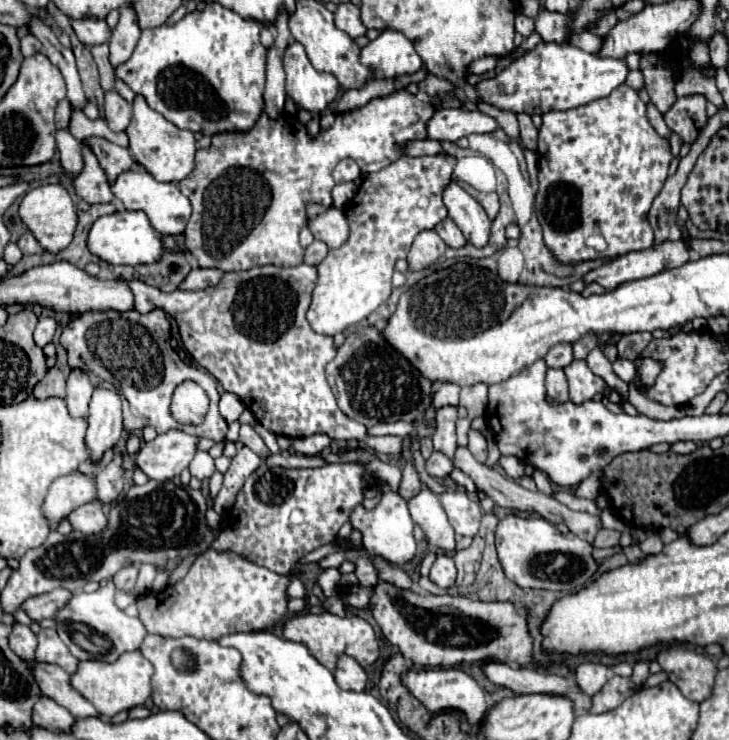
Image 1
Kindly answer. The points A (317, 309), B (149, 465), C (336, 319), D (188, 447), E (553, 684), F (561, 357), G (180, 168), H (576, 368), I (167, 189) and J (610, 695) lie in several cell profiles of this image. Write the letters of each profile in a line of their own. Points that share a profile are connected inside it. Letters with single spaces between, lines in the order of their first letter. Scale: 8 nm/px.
A C
B D
E
F
G
H
I
J

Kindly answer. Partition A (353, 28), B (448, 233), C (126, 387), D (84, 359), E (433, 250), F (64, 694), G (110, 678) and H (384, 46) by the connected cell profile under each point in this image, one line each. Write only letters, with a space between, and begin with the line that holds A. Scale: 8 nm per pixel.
A
B
C D
E
F
G
H

